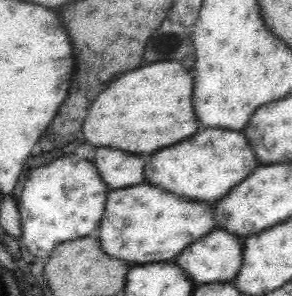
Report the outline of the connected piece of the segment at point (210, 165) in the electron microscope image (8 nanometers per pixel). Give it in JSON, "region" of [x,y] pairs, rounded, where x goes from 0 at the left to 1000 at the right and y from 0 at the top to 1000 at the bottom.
{"region":[[[699,436],[668,449],[647,476],[599,490],[599,503],[572,497],[538,510],[517,530],[503,611],[647,679],[743,679],[767,672],[805,625],[818,625],[890,557],[860,480],[829,439]]]}

